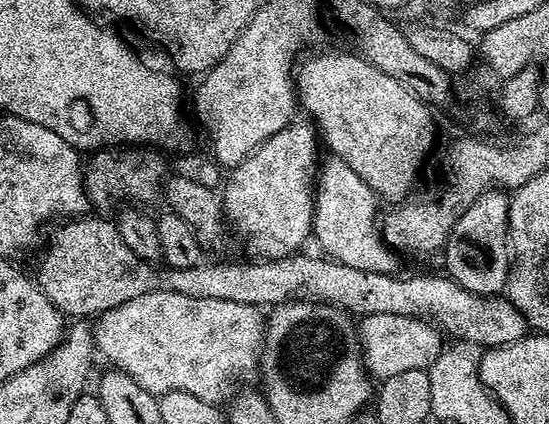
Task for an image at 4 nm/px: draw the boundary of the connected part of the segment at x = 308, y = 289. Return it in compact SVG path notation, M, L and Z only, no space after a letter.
M83 215L66 219L50 237L42 258L38 261L36 280L38 285L52 299L54 306L70 319L94 319L107 313L110 309L120 307L120 303L128 303L128 299L140 299L140 295L172 291L180 295L192 295L192 299L228 299L245 305L273 307L284 301L305 299L323 305L333 305L351 315L404 315L420 317L423 321L432 322L435 329L459 341L467 341L483 350L495 349L498 345L516 343L527 336L528 326L522 313L502 295L478 297L474 293L451 281L449 276L442 277L402 277L394 273L373 273L360 271L356 267L340 265L337 261L325 256L302 257L291 255L273 259L254 259L251 265L206 265L200 263L191 269L171 269L162 267L158 270L151 262L140 259L124 239L120 239L120 231L113 220L105 221L95 215Z

